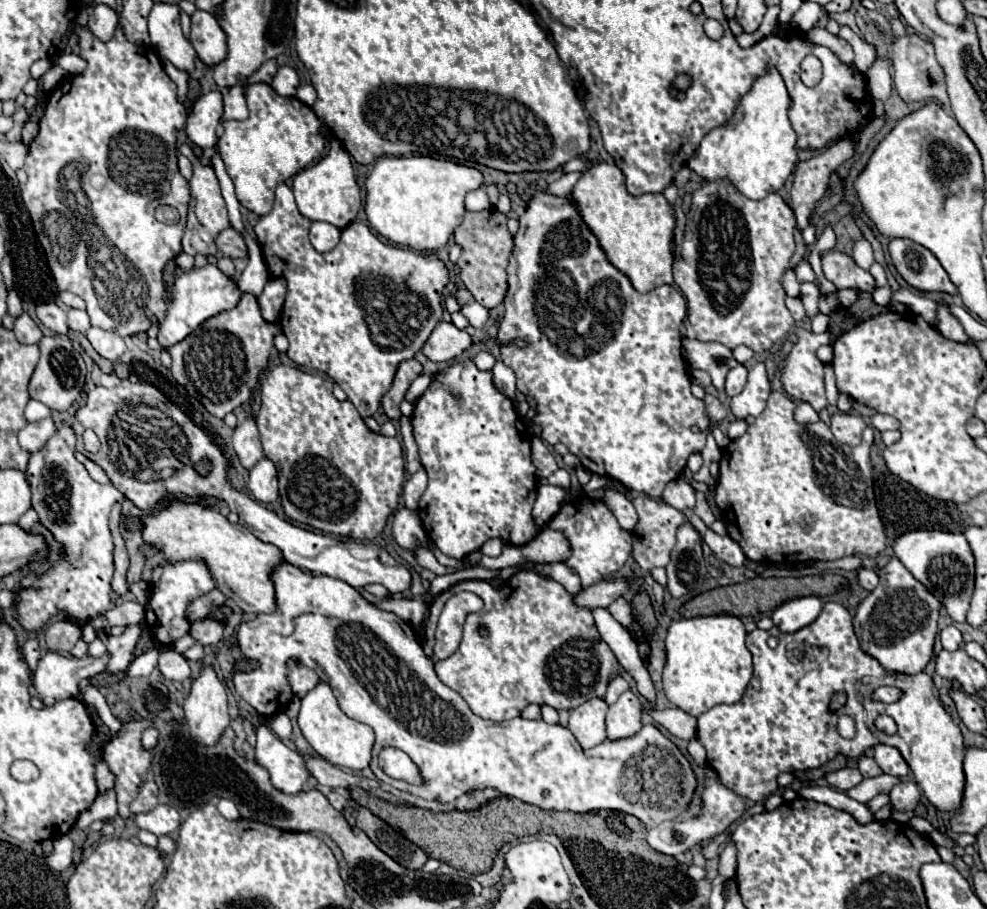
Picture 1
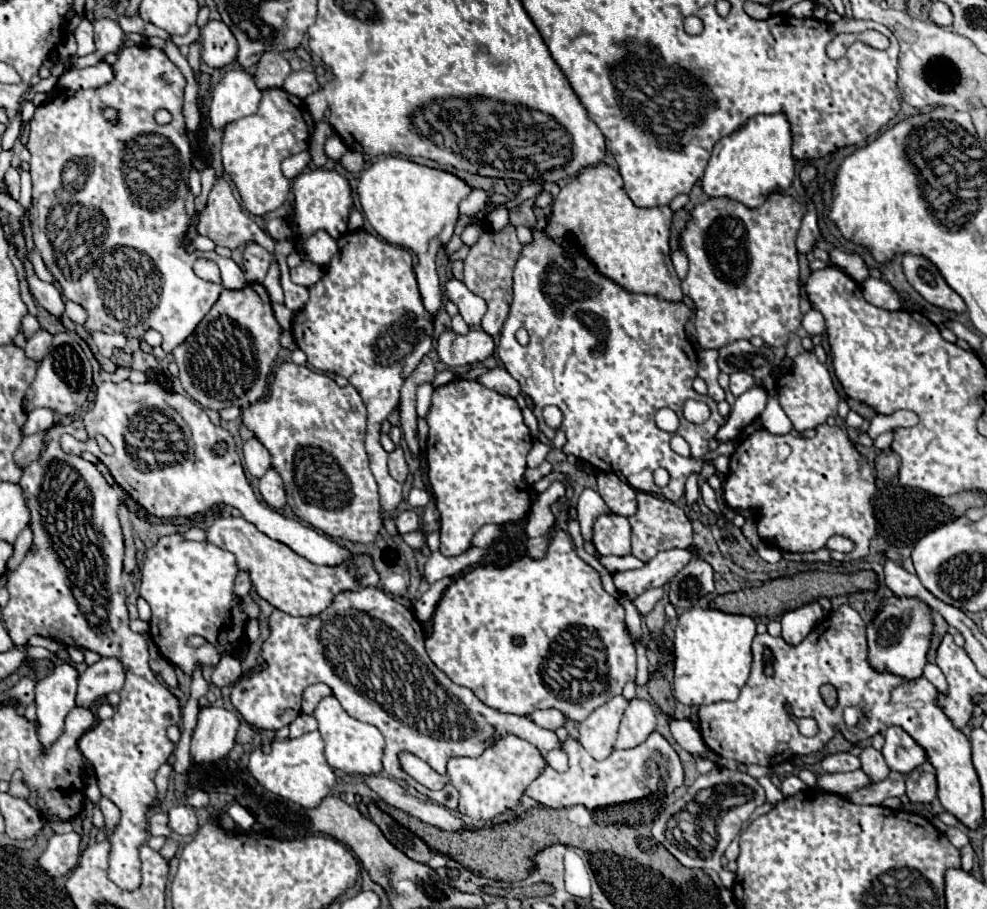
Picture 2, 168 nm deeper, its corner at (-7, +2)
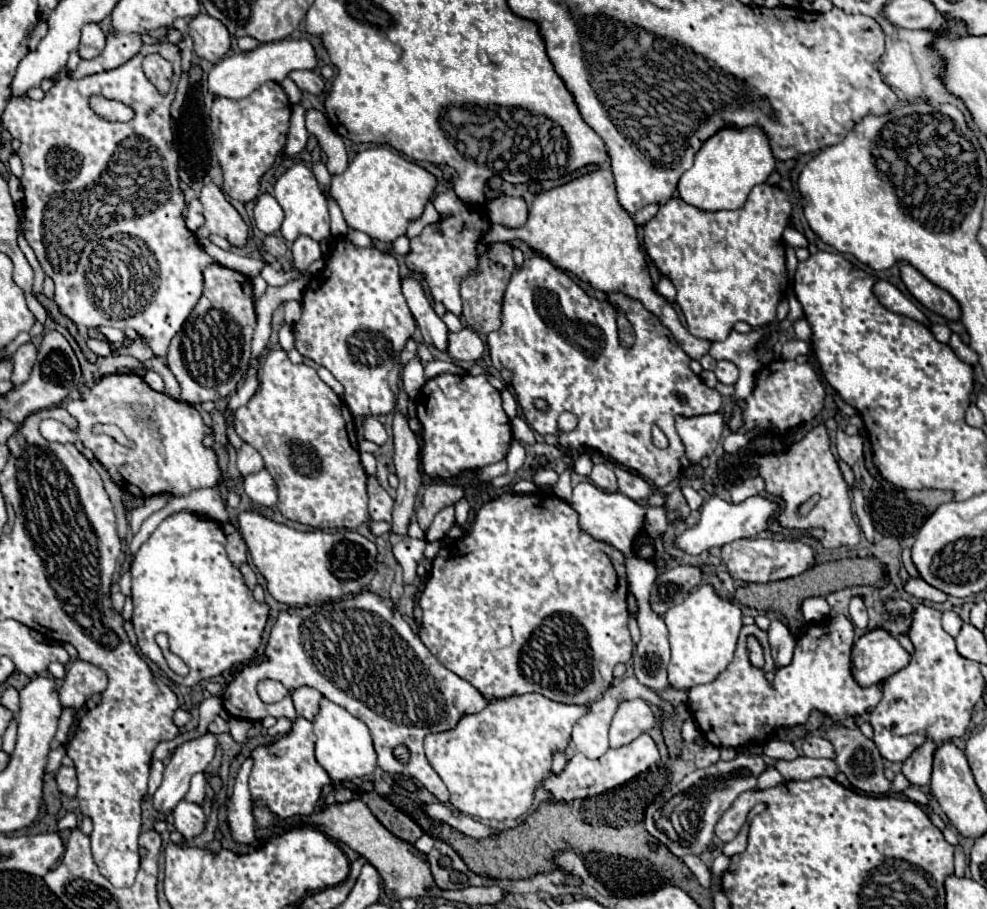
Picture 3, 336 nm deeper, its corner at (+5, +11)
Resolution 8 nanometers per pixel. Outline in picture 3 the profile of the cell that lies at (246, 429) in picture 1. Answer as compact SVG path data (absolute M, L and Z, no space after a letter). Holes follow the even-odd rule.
M242 444L242 448L238 450L238 470L242 476L252 474L254 470L262 470L264 468L264 460L258 454L258 450L254 450L250 444Z

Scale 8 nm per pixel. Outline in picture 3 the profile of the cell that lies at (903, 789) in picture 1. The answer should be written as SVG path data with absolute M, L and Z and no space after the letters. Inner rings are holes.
M926 742L920 748L916 748L904 762L902 762L902 774L912 786L928 786L930 774L932 774L932 756L934 756L936 744Z

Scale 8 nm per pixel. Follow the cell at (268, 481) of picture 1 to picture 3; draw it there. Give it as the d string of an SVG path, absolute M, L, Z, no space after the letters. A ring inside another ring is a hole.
M260 470L256 474L250 474L244 478L244 490L246 494L262 506L274 506L278 500L278 488L268 470Z

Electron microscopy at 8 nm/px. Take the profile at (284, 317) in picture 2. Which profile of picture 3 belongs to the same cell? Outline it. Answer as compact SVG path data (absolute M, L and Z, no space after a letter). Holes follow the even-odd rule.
M282 322L282 326L280 326L280 346L282 346L282 350L286 350L286 352L294 348L292 328L290 328L286 322Z

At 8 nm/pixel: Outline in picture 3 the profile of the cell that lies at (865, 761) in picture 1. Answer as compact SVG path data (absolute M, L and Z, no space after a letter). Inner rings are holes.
M828 728L828 740L834 744L840 772L846 774L854 788L870 794L890 790L890 782L884 778L884 758L858 728Z

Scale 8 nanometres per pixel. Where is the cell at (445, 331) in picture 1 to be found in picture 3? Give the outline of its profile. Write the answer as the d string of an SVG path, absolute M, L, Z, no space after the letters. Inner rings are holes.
M462 328L460 332L448 334L448 356L454 360L476 362L484 354L484 342L472 328Z

